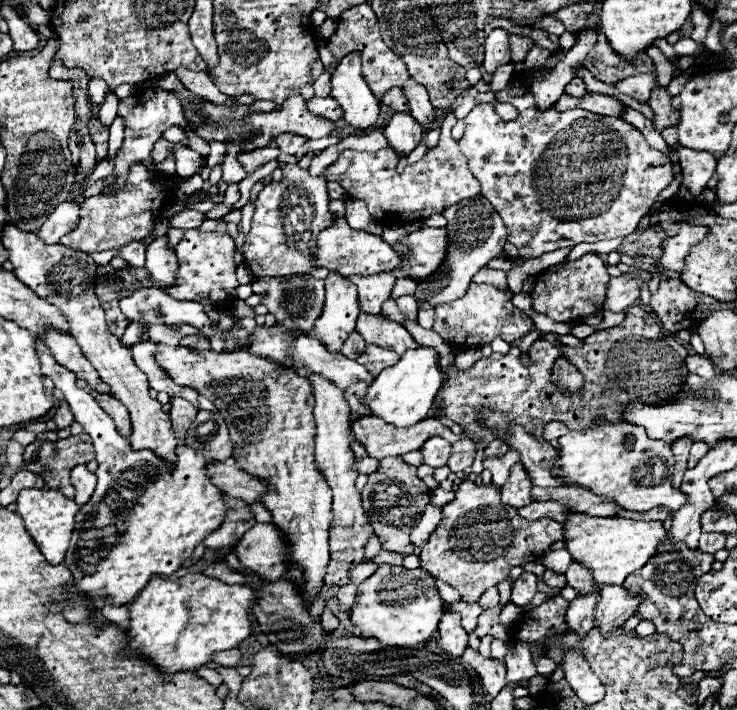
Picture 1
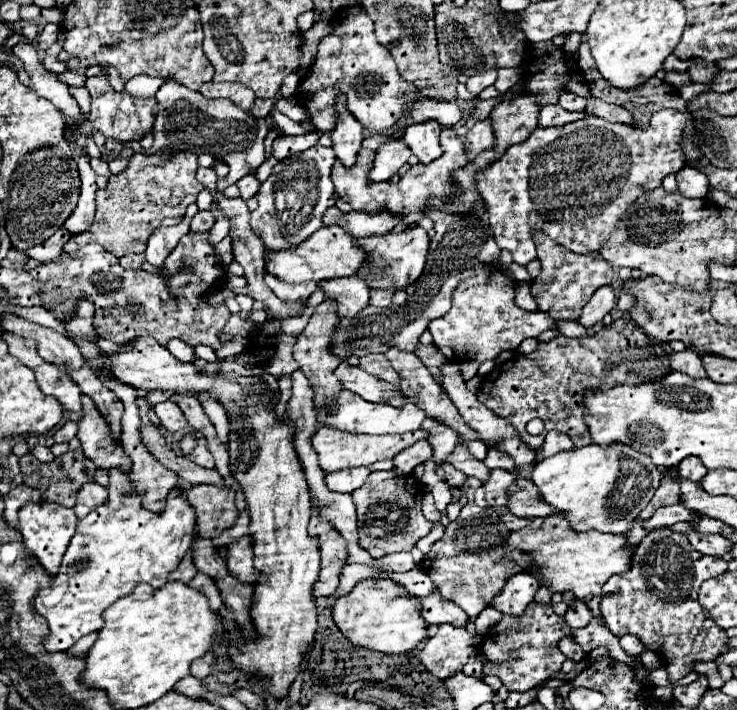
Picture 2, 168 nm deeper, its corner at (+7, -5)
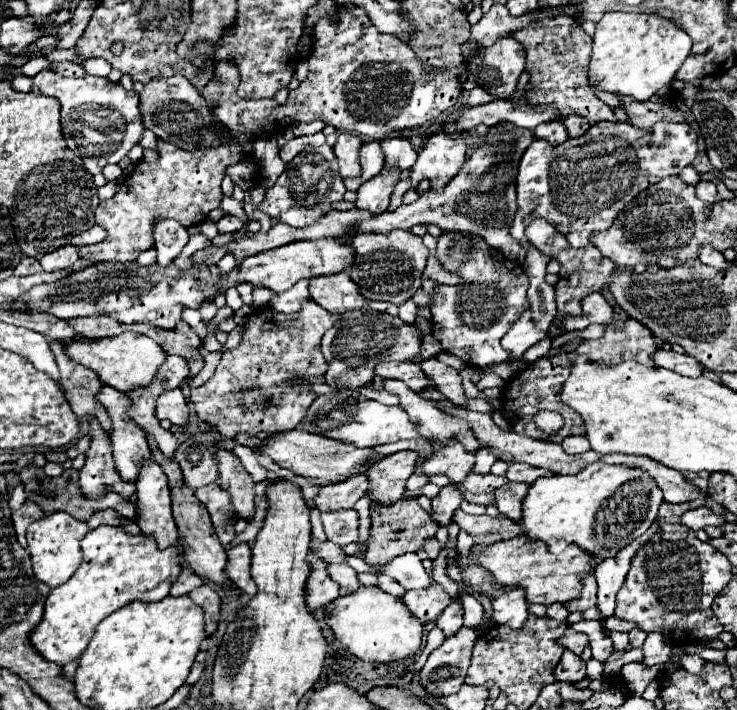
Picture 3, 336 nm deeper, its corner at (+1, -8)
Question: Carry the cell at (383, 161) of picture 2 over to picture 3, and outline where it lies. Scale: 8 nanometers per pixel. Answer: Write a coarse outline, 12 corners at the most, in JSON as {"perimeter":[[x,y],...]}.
{"perimeter":[[383,166],[361,184],[355,206],[373,214],[389,208],[389,196],[401,178],[397,166]]}

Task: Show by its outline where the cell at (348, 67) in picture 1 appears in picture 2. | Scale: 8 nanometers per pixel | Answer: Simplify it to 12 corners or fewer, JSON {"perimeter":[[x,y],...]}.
{"perimeter":[[337,97],[331,147],[351,167],[361,149],[363,125]]}

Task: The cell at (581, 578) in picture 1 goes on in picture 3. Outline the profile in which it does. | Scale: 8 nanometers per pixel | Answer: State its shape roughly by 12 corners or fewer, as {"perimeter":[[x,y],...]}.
{"perimeter":[[601,620],[571,624],[589,636],[593,658],[603,662],[613,650],[609,630]]}

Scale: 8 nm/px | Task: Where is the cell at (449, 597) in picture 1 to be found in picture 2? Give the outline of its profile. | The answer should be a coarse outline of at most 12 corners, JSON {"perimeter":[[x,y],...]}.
{"perimeter":[[415,567],[407,573],[389,573],[395,585],[413,597],[433,593],[433,581]]}

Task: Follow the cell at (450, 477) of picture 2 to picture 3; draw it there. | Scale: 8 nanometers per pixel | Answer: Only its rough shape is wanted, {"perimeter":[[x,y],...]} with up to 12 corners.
{"perimeter":[[457,484],[431,500],[431,518],[449,524],[463,500]]}

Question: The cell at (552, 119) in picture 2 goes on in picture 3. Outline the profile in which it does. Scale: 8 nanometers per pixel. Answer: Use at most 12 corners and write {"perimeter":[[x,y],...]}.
{"perimeter":[[563,120],[539,124],[533,134],[561,144],[569,138]]}

